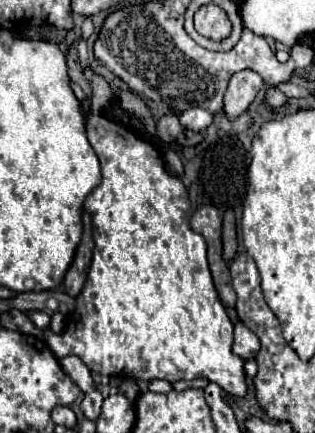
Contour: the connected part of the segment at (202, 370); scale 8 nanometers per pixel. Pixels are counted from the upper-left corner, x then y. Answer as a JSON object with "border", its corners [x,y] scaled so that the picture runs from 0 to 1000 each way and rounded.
{"border":[[[270,155],[263,159],[263,173],[276,178],[283,196],[289,196],[289,242],[283,242],[283,256],[270,261],[270,298],[276,298],[276,316],[283,316],[283,330],[295,335],[314,372],[321,372],[321,400],[327,400],[327,418],[314,432],[302,432],[302,441],[283,446],[283,455],[270,460],[270,483],[289,492],[295,501],[295,552],[302,552],[302,580],[295,580],[295,603],[289,603],[289,617],[283,617],[283,640],[276,640],[276,654],[270,654],[270,667],[257,672],[251,681],[251,718],[238,714],[232,723],[232,737],[219,746],[219,769],[194,769],[194,774],[175,774],[175,769],[149,769],[149,792],[156,801],[168,806],[175,824],[181,829],[200,829],[213,820],[238,820],[251,824],[289,857],[302,861],[321,861],[321,866],[359,866],[359,871],[378,871],[378,875],[454,875],[454,880],[486,880],[486,875],[530,875],[537,885],[556,885],[556,880],[600,880],[600,866],[625,866],[625,871],[651,871],[676,885],[689,885],[714,908],[727,912],[746,912],[746,917],[771,917],[784,908],[784,889],[778,889],[778,857],[771,857],[771,834],[765,824],[752,824],[740,811],[733,811],[733,797],[740,797],[740,746],[727,741],[721,723],[714,723],[714,709],[702,704],[695,695],[695,681],[683,677],[683,663],[676,663],[676,644],[670,644],[670,626],[663,626],[663,612],[657,612],[657,561],[651,552],[619,538],[606,524],[600,524],[600,501],[606,501],[606,469],[600,469],[600,450],[594,450],[594,436],[581,427],[575,413],[537,404],[524,395],[524,372],[511,363],[511,353],[467,326],[441,321],[422,303],[397,298],[390,289],[378,284],[359,284],[346,279],[340,270],[321,266],[321,252],[333,252],[352,229],[359,229],[359,206],[346,196],[346,187],[302,169],[289,155]]]}

